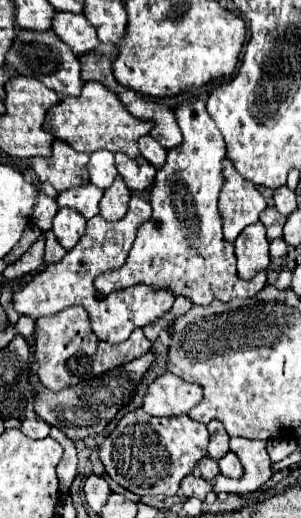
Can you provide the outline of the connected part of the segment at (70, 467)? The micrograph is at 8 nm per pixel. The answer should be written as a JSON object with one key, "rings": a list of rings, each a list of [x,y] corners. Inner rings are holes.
{"rings":[[[51,428],[51,434],[49,434],[49,436],[55,438],[55,440],[65,448],[63,458],[61,458],[61,462],[57,464],[59,488],[61,488],[61,494],[65,496],[65,494],[69,492],[69,488],[71,488],[71,482],[73,482],[75,474],[77,474],[77,452],[75,452],[73,442],[71,442],[59,428]]]}

